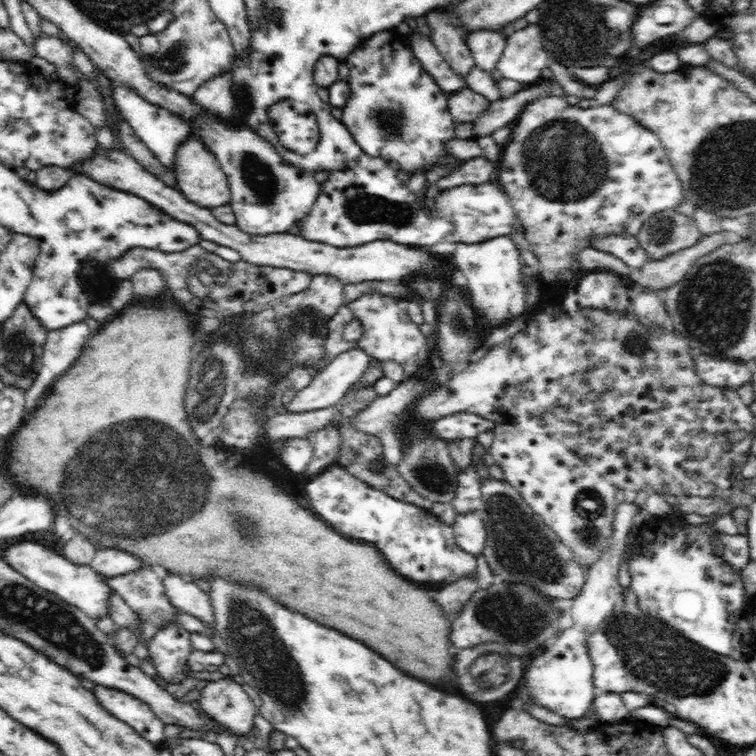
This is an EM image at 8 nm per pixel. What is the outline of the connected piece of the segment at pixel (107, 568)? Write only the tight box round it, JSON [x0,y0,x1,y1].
[90,547,142,578]

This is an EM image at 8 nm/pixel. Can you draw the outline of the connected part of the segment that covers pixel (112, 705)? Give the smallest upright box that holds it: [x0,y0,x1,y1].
[93,686,166,744]

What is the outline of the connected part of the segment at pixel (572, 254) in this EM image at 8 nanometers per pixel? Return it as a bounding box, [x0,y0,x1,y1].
[498,94,684,291]

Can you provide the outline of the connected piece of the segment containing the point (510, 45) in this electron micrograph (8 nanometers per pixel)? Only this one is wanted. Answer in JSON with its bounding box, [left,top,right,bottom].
[495,24,549,85]

